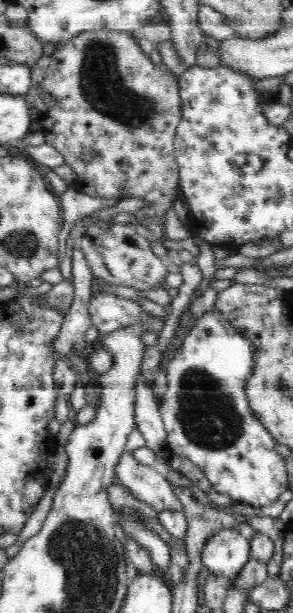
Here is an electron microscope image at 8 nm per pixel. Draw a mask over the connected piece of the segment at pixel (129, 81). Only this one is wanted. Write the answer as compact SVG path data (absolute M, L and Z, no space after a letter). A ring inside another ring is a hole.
M99 28L99 30L89 30L81 32L63 42L54 50L49 67L46 70L42 88L51 98L55 98L57 103L54 108L49 109L46 114L39 120L40 129L44 132L44 139L46 143L51 144L63 154L64 162L71 165L77 180L74 185L78 187L81 192L97 198L117 199L141 197L146 201L146 205L134 213L135 218L154 217L157 216L164 220L164 216L173 206L173 200L180 195L179 182L179 165L176 161L176 154L174 149L175 133L181 117L183 117L183 104L181 102L178 79L174 74L169 72L169 69L162 64L153 64L151 59L143 53L139 42L134 39L131 32L117 32L110 28ZM89 153L91 160L83 160L82 156Z

